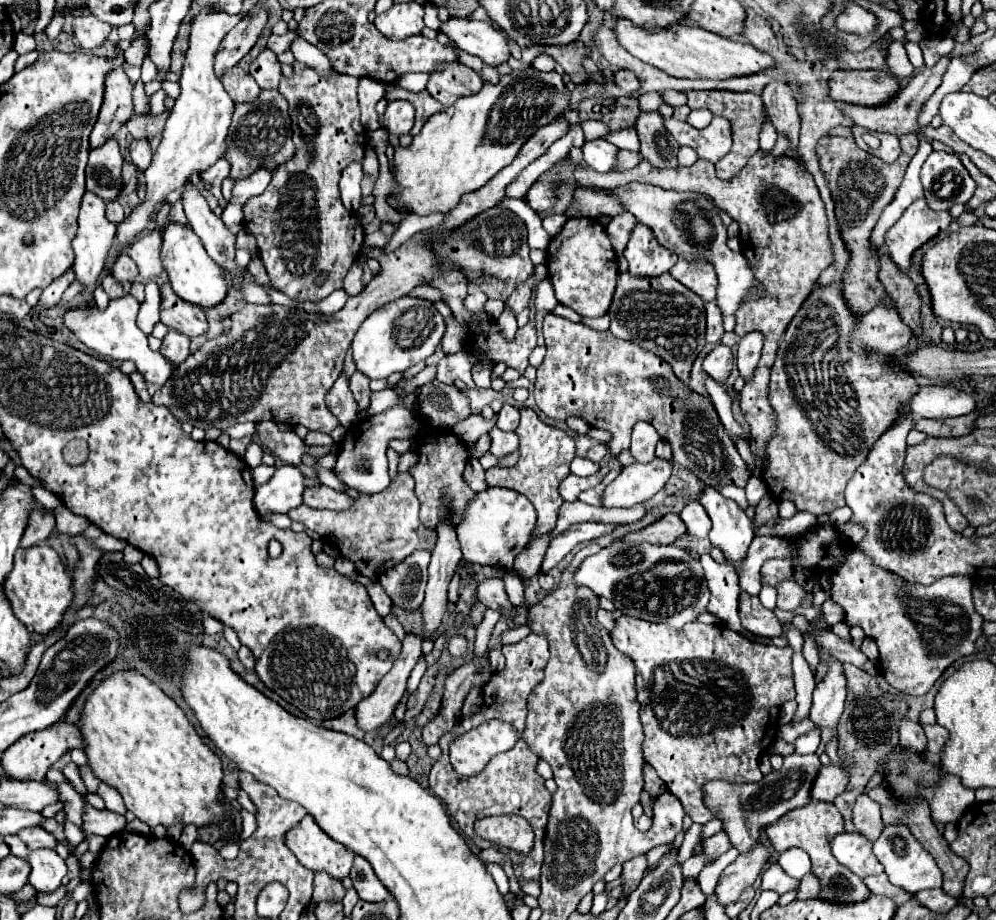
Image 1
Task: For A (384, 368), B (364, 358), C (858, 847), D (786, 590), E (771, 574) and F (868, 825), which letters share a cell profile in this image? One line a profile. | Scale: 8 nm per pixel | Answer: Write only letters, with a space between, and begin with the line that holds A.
A B
C
D
E
F

